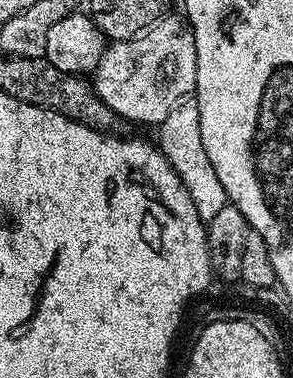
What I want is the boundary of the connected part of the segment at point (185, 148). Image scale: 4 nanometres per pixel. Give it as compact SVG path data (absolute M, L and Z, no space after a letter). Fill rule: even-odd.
M192 94L185 96L172 110L168 110L168 118L157 125L156 143L168 158L172 170L180 174L180 182L188 190L192 202L196 206L196 214L202 220L208 221L226 205L226 191L220 186L220 178L216 178L216 170L212 170L212 162L208 162L208 154L204 151L204 138L200 138L200 106L198 99Z

